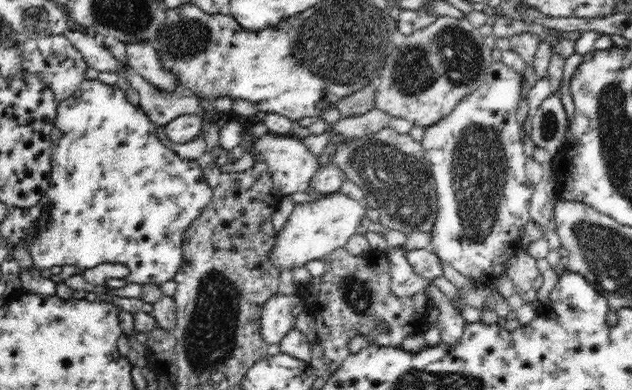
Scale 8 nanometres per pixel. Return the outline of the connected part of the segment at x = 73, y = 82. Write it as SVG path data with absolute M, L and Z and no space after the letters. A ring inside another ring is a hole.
M58 34L37 40L31 39L21 43L21 47L24 50L22 71L38 74L44 80L44 84L48 84L50 90L56 94L56 102L72 97L80 89L80 85L86 81L89 66L85 63L83 55L74 48L66 36Z

